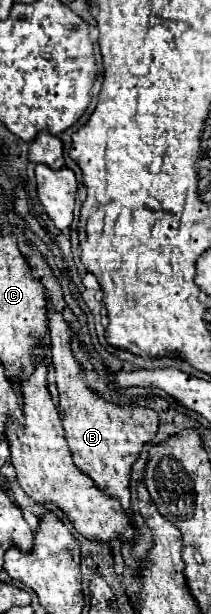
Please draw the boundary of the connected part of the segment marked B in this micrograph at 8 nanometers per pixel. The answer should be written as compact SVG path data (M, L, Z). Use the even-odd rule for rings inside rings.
M48 301L48 329L50 329L50 357L54 363L54 377L56 377L56 387L60 393L60 415L62 415L62 425L66 431L66 441L72 451L74 463L94 479L96 485L100 485L106 493L114 495L120 499L122 507L126 509L128 515L130 511L130 469L132 463L138 459L142 445L152 441L156 431L158 431L158 415L150 407L120 407L104 397L100 397L94 389L86 385L86 373L80 367L78 359L74 357L72 351L72 329L70 323L64 321L62 313L56 311Z

